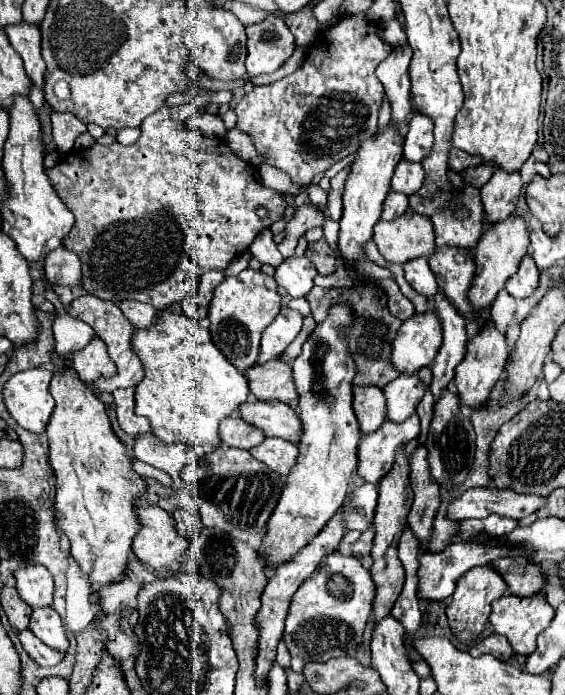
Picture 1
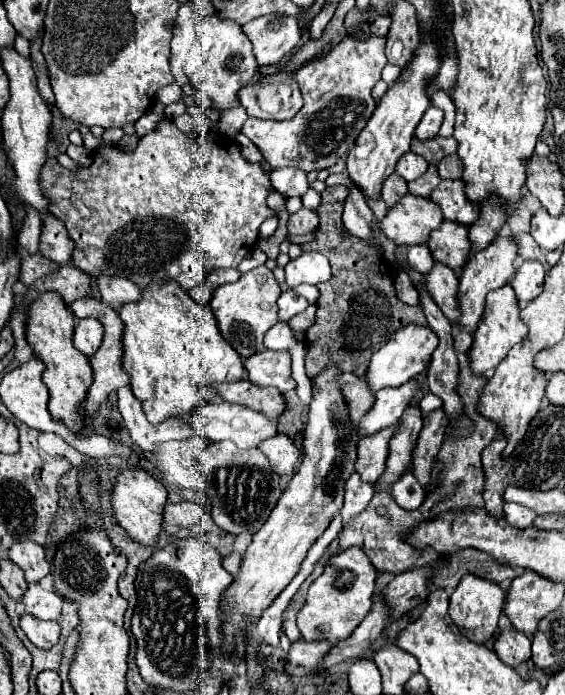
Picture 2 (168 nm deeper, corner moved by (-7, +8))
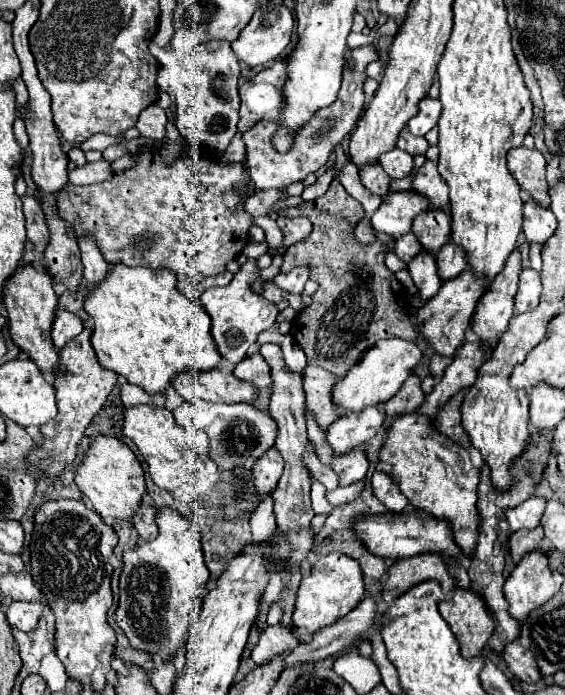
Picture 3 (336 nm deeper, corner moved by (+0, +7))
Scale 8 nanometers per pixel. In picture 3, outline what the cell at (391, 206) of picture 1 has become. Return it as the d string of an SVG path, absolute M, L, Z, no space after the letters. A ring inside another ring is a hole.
M382 165L364 167L364 169L360 171L360 179L362 179L362 185L364 185L368 191L372 191L372 193L376 193L376 195L380 195L380 197L384 197L384 195L390 191L390 177L388 177L386 171L382 169Z

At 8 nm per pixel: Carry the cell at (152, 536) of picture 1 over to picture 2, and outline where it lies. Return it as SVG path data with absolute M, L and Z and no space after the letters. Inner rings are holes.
M129 464L127 468L119 470L115 476L115 484L111 488L111 508L117 522L127 530L127 534L145 546L153 546L161 536L161 514L167 502L167 490L161 482L151 478L145 470Z

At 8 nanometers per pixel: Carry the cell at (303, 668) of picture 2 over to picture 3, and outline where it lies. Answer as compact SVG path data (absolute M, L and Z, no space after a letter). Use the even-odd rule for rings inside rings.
M284 625L266 627L260 635L258 645L252 651L252 659L258 665L264 665L264 663L268 663L270 659L274 659L278 655L286 657L298 645L300 645L300 639L294 635L294 631L290 627L284 627Z

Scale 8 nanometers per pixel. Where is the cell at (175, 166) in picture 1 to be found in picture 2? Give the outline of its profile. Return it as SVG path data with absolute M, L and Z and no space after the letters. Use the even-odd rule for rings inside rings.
M163 120L151 134L143 136L139 140L139 146L133 152L121 152L115 146L105 148L101 154L93 154L93 164L89 168L79 168L77 172L71 172L67 168L63 168L55 158L47 158L45 166L41 168L41 190L45 190L45 198L49 198L51 202L51 212L65 224L69 238L75 244L73 250L73 264L77 268L81 268L85 274L89 276L97 276L101 272L109 274L109 276L123 276L133 280L139 288L151 284L153 280L175 280L179 286L183 286L183 290L193 290L193 286L201 284L209 272L217 270L217 268L237 268L237 264L255 248L257 244L257 236L259 236L259 226L263 220L267 220L269 216L273 216L275 212L267 206L265 198L267 194L273 190L271 182L267 178L267 174L261 170L259 164L251 164L241 156L239 146L235 148L225 136L213 136L213 140L209 136L199 136L195 132L191 134L183 134L171 120Z

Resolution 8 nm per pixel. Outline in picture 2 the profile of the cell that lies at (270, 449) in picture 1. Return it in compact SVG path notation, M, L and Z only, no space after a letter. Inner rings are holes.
M275 434L273 438L267 438L265 442L259 444L259 450L269 458L273 470L283 476L283 474L293 474L295 464L301 456L299 448L295 446L293 438L285 434Z

